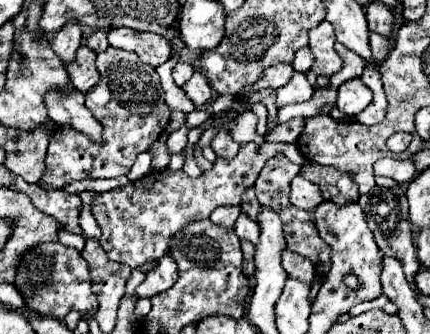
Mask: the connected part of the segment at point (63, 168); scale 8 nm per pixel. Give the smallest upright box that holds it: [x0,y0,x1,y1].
[38,47,170,189]

